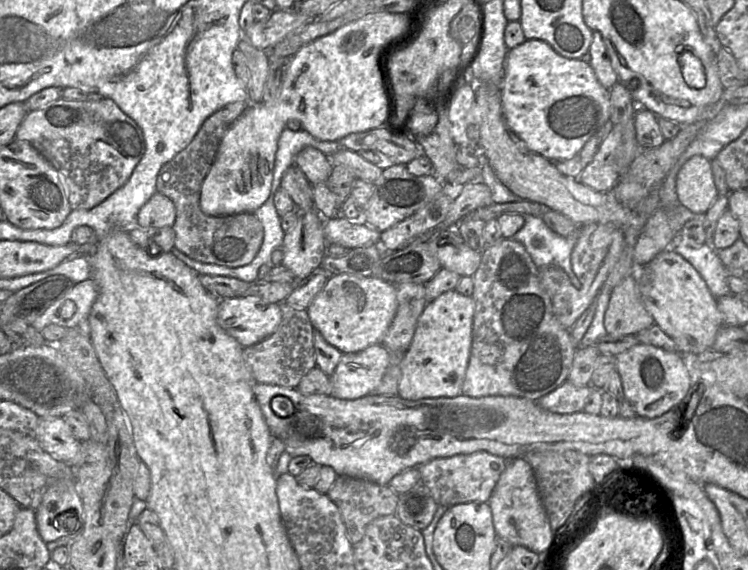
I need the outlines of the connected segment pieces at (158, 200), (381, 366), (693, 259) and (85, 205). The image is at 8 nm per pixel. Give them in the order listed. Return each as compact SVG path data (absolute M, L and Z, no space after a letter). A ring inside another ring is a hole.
M156 192L140 208L136 217L138 228L172 227L176 218L176 208L165 195Z
M374 344L366 349L350 354L343 354L335 371L329 377L332 384L330 396L344 400L356 400L375 394L390 364L391 353L381 344Z
M680 231L673 237L671 240L671 244L666 246L665 251L674 251L678 253L682 257L684 257L693 267L699 272L701 277L706 282L709 290L715 297L722 297L732 295L731 290L728 285L728 278L730 276L730 272L726 269L726 267L721 262L717 251L721 249L715 249L712 244L704 243L699 248L692 248L683 244L683 240L680 234Z
M59 98L41 109L27 112L15 138L30 143L58 171L66 186L72 210L89 210L106 200L128 181L145 152L141 128L108 98L96 101Z

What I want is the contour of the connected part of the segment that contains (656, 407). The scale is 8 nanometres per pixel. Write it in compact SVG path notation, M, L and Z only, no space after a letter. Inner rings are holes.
M638 344L616 357L624 398L639 417L654 419L678 405L691 387L691 378L679 353L671 353L651 345Z

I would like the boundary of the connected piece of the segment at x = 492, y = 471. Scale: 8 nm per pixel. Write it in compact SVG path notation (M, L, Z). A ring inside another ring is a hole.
M479 451L468 455L436 458L415 468L421 473L421 482L429 489L438 506L450 508L471 502L487 503L506 468L506 459Z

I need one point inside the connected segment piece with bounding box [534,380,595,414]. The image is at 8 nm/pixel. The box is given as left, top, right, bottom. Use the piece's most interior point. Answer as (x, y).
(566, 399)

